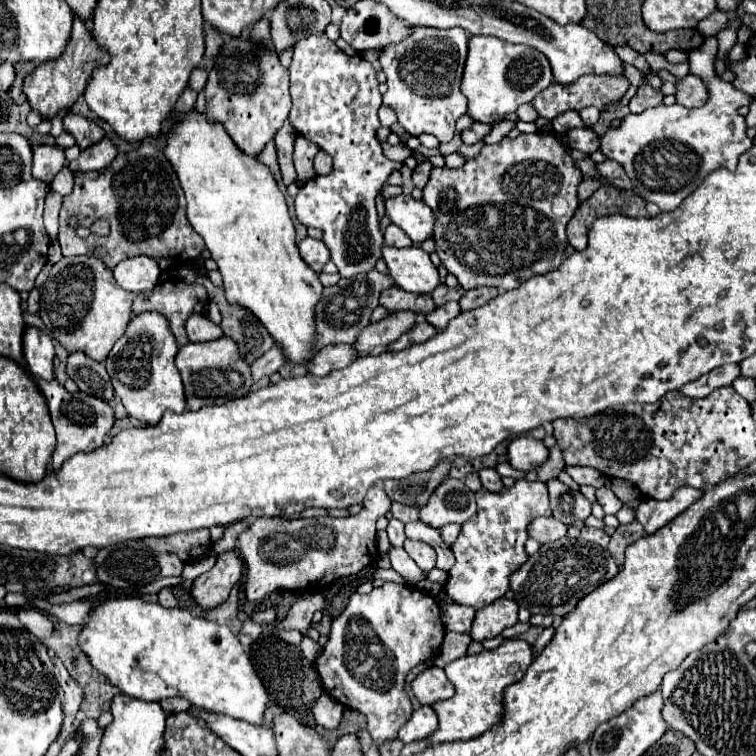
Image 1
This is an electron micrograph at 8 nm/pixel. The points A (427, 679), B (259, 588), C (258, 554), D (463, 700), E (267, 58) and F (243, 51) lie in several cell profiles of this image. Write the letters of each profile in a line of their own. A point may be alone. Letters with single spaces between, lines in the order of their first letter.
A
B C
D
E F

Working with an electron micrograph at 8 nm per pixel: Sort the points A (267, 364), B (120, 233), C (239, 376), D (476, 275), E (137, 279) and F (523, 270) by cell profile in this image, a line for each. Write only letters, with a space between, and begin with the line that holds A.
A
B
C
D F
E

